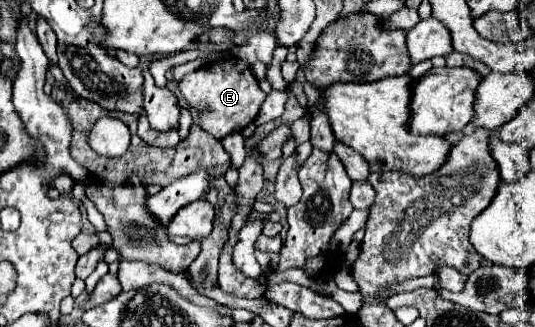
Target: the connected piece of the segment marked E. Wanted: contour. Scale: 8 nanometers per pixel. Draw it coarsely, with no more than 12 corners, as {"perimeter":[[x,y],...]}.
{"perimeter":[[236,56],[180,80],[218,140],[256,120],[266,92]]}

